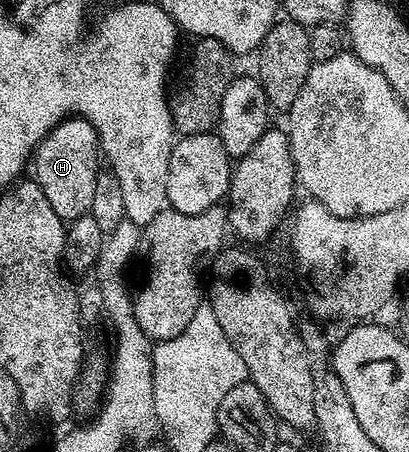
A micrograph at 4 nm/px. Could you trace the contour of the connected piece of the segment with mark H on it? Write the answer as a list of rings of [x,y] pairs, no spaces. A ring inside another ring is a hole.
[[[68,119],[62,121],[57,128],[49,131],[45,139],[33,154],[33,180],[45,191],[45,199],[49,199],[53,211],[64,221],[76,221],[81,215],[90,213],[93,203],[93,191],[97,191],[97,183],[101,176],[101,150],[99,132],[87,121]]]

